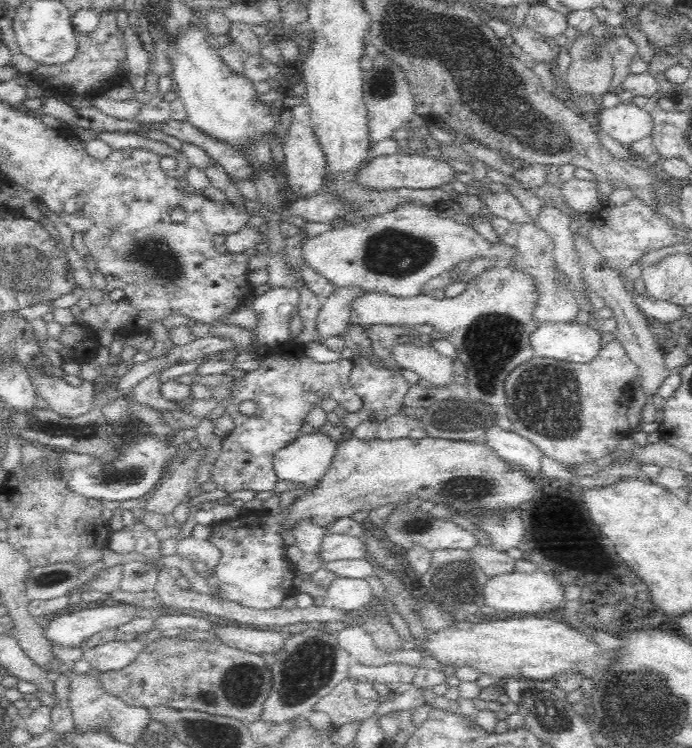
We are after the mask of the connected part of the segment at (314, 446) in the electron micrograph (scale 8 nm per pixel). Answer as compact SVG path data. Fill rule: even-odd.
M305 433L276 451L272 468L277 480L314 484L326 474L334 458L336 443L325 434Z

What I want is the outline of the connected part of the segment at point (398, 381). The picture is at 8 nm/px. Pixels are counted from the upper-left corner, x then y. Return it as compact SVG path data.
M362 356L355 361L354 370L352 370L350 376L350 384L352 384L356 393L362 397L364 406L362 406L362 410L358 410L356 413L348 413L341 419L341 429L345 436L350 435L362 422L368 420L370 414L376 414L376 420L380 420L395 413L398 409L402 409L403 404L401 402L409 382L403 376L396 375L380 364L371 362L368 358Z

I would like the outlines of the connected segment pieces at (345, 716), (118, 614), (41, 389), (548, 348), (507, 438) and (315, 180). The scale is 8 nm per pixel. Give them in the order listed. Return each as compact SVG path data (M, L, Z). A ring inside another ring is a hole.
M345 679L330 694L314 702L310 713L321 712L328 716L329 728L334 730L344 724L364 724L372 720L382 700L357 697L355 687L356 683Z
M116 601L110 606L84 608L62 614L49 624L46 636L62 645L78 647L79 642L105 629L117 628L144 615L139 604Z
M35 370L30 378L38 396L46 400L47 408L54 414L74 418L90 410L95 397L92 382L84 381L80 386L71 386L67 380L41 376Z
M542 319L528 337L533 355L582 362L591 359L603 348L603 335L578 321Z
M496 424L488 425L482 434L475 436L472 444L483 444L500 459L520 464L518 467L524 472L539 471L542 452L531 441L513 430L505 430Z
M305 102L290 106L290 122L288 128L281 138L282 152L285 156L285 171L288 174L287 183L293 193L304 195L308 199L310 194L314 194L322 177L326 172L326 151L318 141L311 124L310 108Z

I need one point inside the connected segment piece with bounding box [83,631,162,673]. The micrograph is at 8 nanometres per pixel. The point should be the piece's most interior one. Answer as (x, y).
(112, 655)

